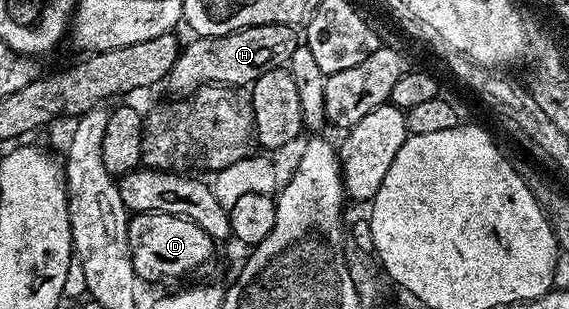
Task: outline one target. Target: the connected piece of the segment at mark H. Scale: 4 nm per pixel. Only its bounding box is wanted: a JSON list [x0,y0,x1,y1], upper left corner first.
[167,24,301,97]

